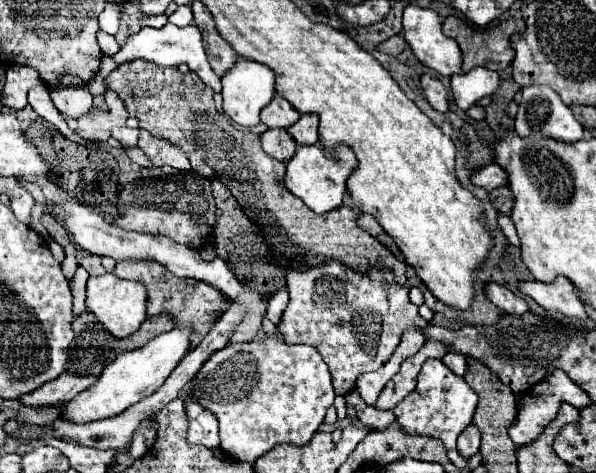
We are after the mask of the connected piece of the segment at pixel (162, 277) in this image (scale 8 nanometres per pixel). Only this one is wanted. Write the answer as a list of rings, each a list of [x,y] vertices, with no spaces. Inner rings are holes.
[[[119,260],[113,274],[119,278],[143,280],[143,284],[147,284],[149,316],[155,316],[159,312],[171,312],[171,316],[175,316],[175,324],[193,324],[191,348],[195,348],[195,344],[205,338],[205,334],[217,320],[217,312],[225,308],[225,298],[219,288],[213,288],[209,282],[203,280],[173,276],[163,264],[155,260]]]

